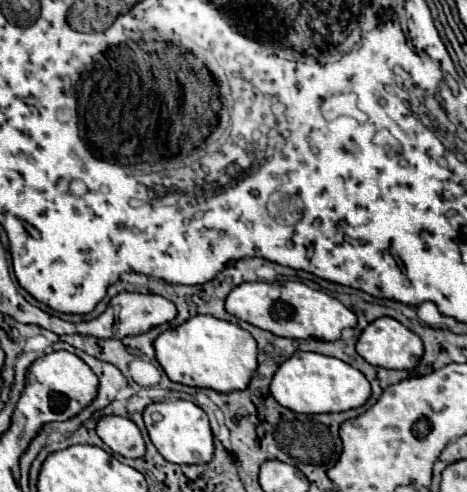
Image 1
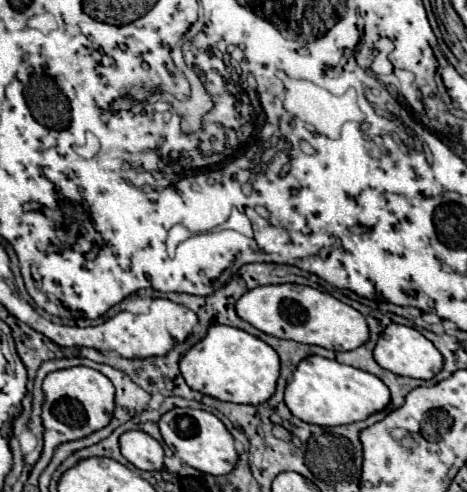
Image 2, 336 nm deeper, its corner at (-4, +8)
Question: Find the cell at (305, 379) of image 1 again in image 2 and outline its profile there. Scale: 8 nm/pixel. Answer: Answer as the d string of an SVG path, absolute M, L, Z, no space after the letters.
M308 356L296 366L292 378L288 380L284 400L290 412L304 422L340 426L366 420L370 414L382 410L390 402L390 390L380 378L370 372L322 356Z

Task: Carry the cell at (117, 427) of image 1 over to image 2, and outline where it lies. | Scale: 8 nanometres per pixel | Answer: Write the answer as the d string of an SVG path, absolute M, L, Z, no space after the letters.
M130 430L120 436L122 456L140 470L160 470L164 466L164 450L158 440L142 430Z

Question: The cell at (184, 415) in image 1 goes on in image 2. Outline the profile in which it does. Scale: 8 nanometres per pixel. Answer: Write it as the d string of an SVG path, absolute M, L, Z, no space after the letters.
M172 408L166 414L162 414L158 426L160 426L160 434L162 434L166 446L184 464L188 464L200 472L206 472L212 476L222 476L222 474L228 474L238 460L232 434L212 412L198 410L198 408Z

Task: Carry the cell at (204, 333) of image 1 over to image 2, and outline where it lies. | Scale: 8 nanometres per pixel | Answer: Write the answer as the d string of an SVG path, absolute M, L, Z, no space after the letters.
M214 324L204 340L196 342L182 358L180 372L192 390L236 404L262 404L276 388L280 374L278 354L260 338L232 326Z

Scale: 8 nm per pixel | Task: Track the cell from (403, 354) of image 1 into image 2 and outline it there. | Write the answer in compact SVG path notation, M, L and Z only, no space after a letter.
M390 324L382 334L380 340L374 348L374 360L400 376L410 376L410 378L422 378L422 380L430 380L434 374L438 374L442 370L442 354L436 350L436 346L424 338L416 328L410 326L402 326L402 324Z

